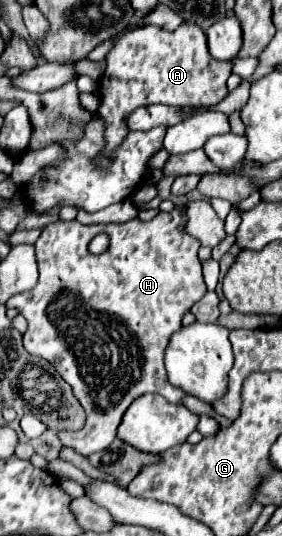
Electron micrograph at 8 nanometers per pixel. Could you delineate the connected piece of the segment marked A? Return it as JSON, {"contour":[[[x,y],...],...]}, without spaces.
{"contour":[[[190,21],[180,25],[176,31],[164,31],[156,25],[128,31],[118,39],[106,61],[106,73],[98,81],[98,115],[104,119],[106,153],[120,147],[130,131],[126,125],[128,115],[142,105],[216,105],[228,95],[226,79],[230,77],[232,65],[208,55],[206,33]]]}

